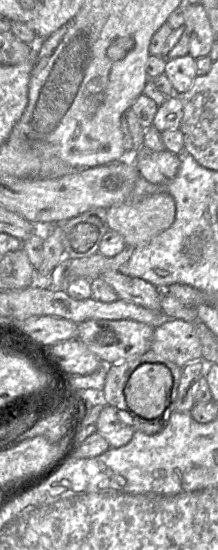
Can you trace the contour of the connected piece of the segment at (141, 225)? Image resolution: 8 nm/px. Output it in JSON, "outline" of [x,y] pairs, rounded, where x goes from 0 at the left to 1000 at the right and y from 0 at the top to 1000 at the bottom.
{"outline":[[[771,351],[706,353],[638,367],[523,371],[491,380],[491,409],[546,424],[583,447],[642,449],[679,444],[706,431],[761,418],[803,396],[803,365]]]}

